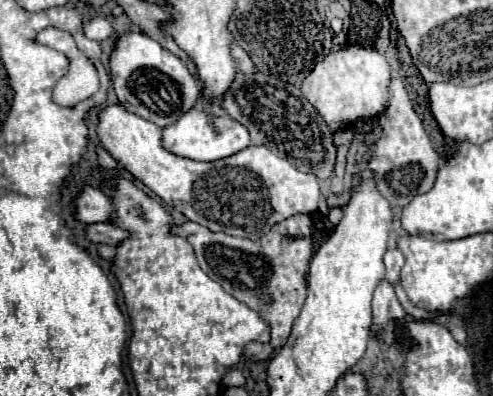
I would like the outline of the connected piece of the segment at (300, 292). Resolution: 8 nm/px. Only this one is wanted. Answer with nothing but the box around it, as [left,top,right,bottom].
[171,214,313,362]

